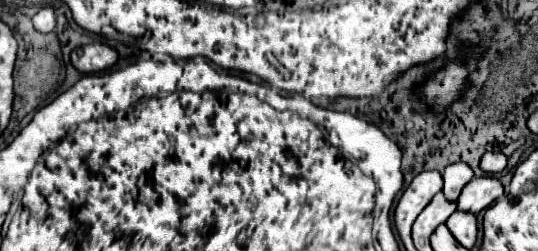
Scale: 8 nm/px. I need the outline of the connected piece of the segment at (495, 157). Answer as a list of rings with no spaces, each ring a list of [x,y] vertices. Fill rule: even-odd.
[[[486,152],[480,158],[480,168],[488,174],[496,174],[502,172],[506,168],[506,156],[504,154],[494,154],[494,152]]]

